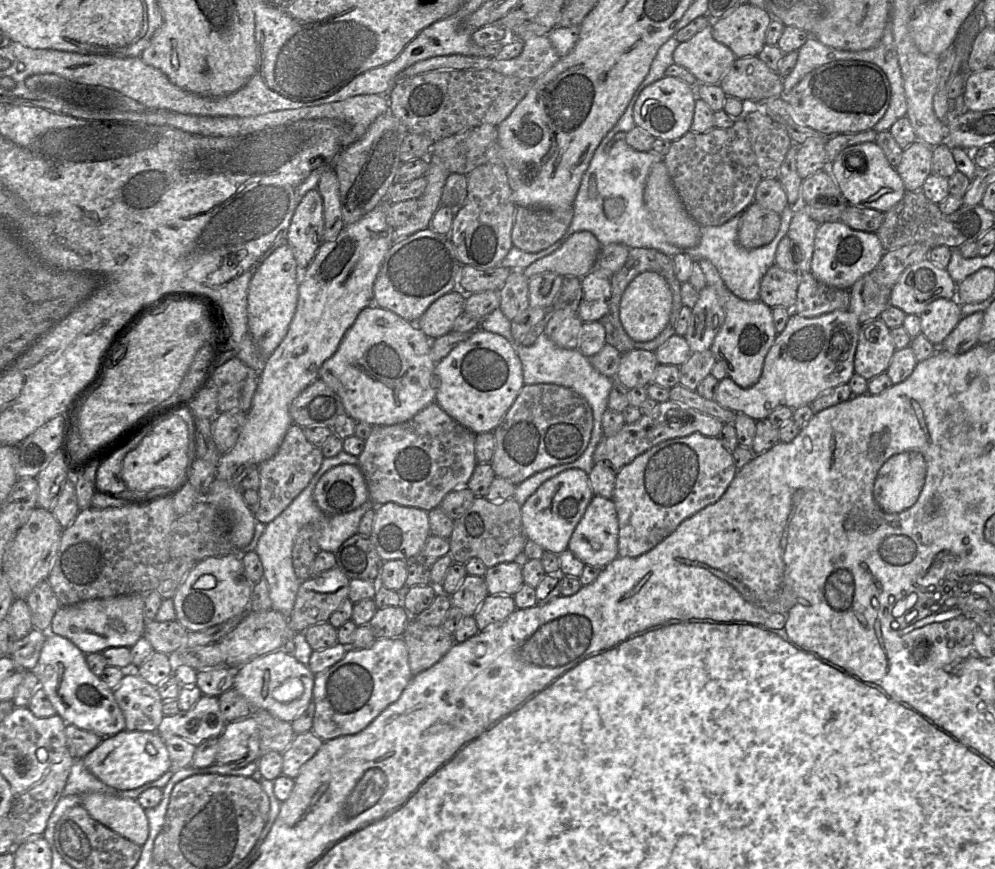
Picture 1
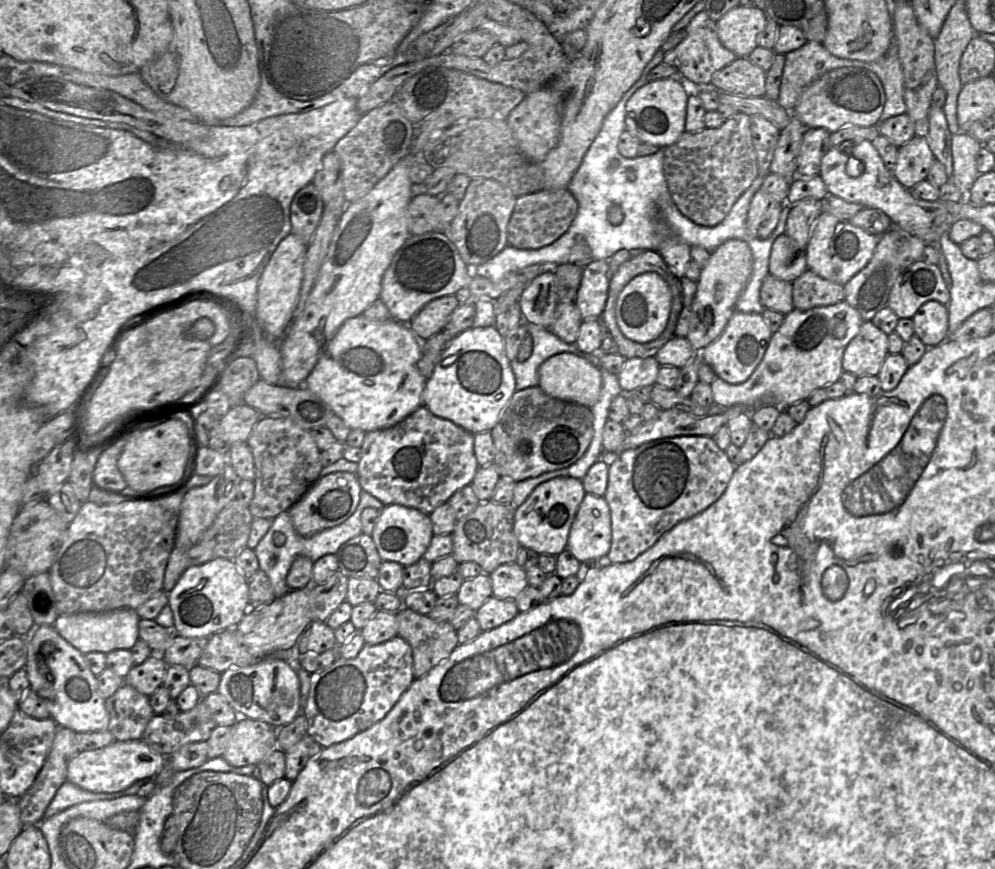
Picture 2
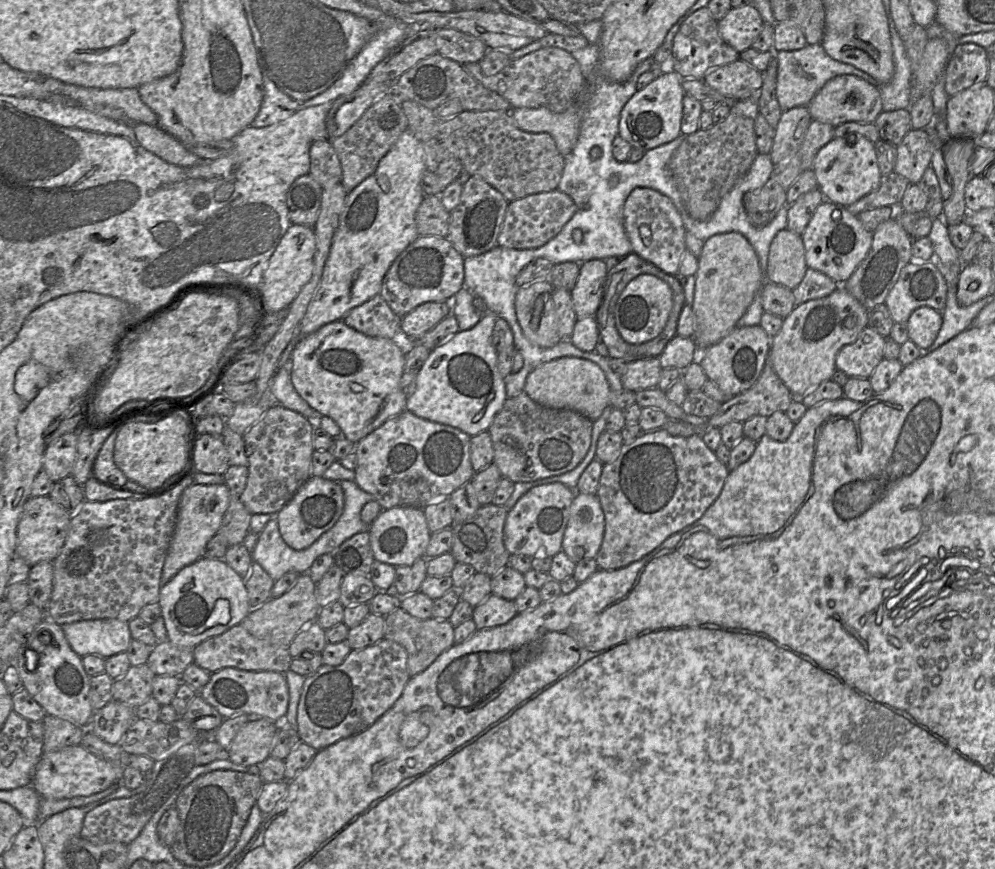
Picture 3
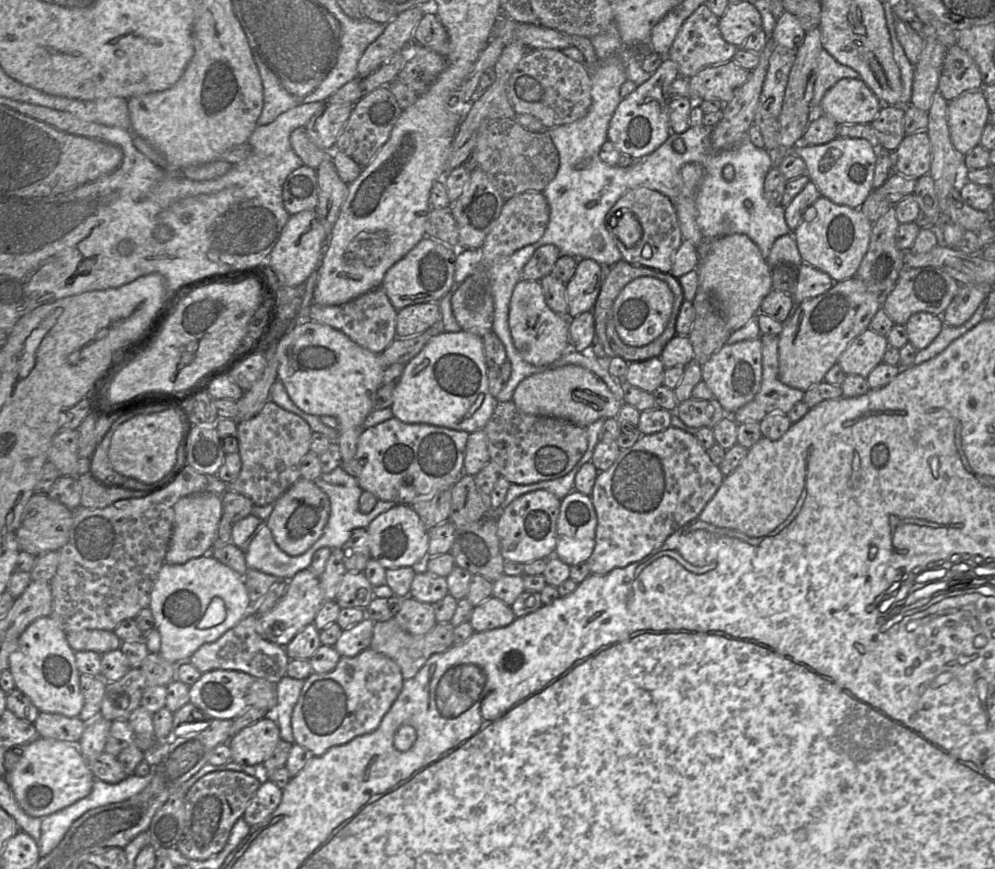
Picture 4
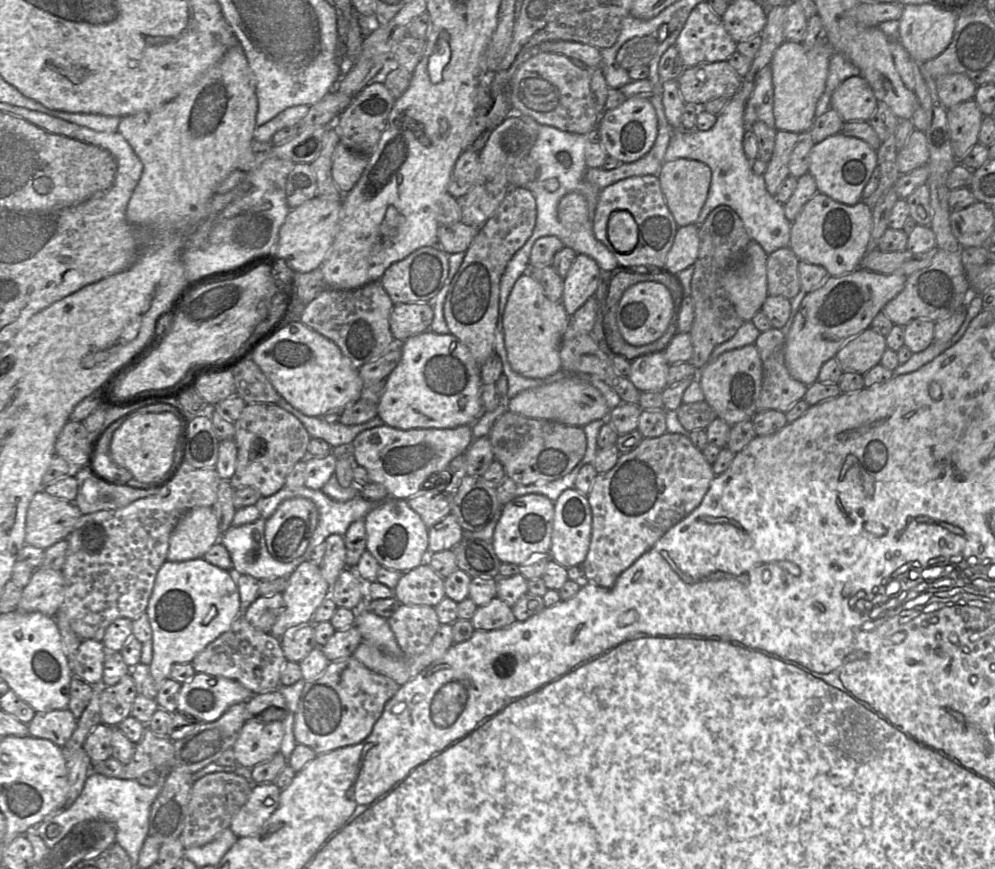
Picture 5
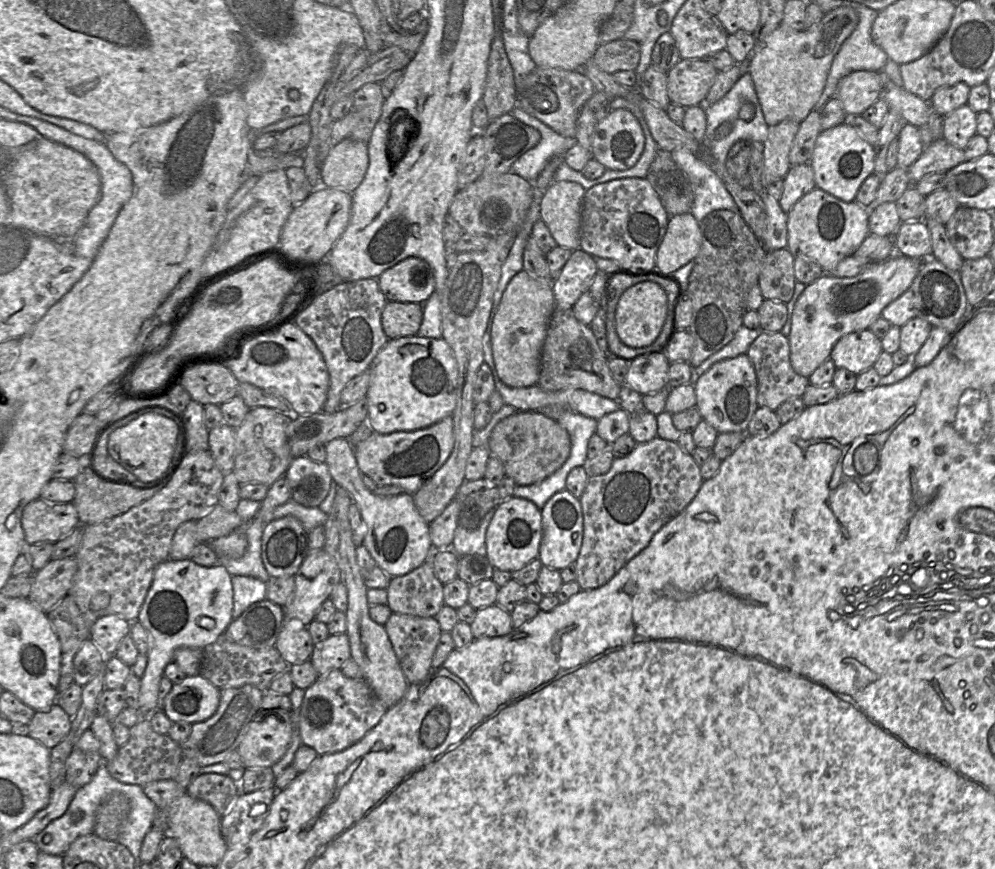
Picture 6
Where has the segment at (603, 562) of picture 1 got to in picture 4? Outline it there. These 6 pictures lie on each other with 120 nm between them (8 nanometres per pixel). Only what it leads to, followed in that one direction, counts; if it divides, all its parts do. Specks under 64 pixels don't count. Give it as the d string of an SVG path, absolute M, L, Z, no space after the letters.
M572 490L561 499L554 555L569 566L586 563L595 547L596 528L590 495Z

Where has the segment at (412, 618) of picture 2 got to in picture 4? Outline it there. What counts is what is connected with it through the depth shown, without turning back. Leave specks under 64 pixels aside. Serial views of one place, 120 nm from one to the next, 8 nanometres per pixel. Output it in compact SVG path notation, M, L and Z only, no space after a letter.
M394 618L387 621L375 622L370 649L391 658L400 668L404 679L416 675L419 669L434 654L441 653L454 645L451 623L436 623L435 626L423 635L414 635L403 630Z

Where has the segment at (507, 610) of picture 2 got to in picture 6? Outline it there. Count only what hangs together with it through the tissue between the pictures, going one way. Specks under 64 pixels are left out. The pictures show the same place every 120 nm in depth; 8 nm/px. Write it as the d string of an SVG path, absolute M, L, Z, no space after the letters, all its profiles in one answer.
M498 604L478 609L470 626L474 639L504 636L513 630L510 613Z

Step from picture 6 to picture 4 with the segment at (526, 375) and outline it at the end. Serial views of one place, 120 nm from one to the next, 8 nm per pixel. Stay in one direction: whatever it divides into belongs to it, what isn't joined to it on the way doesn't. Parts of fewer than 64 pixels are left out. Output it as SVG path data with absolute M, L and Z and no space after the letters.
M521 279L515 285L509 305L509 329L521 357L535 366L550 364L569 348L570 319L555 313L546 303L539 280Z

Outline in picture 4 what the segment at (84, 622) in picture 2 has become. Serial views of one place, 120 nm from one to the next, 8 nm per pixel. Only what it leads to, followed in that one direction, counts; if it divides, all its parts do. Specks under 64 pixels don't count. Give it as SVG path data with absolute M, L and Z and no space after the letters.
M81 630L66 632L66 639L73 651L94 651L101 655L120 649L122 641L113 631Z

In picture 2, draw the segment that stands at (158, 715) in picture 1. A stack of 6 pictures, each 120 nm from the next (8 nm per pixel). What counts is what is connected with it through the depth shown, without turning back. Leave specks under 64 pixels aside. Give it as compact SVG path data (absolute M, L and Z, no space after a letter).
M125 683L105 700L109 714L108 731L115 740L141 739L147 724L156 715L149 700L149 696Z

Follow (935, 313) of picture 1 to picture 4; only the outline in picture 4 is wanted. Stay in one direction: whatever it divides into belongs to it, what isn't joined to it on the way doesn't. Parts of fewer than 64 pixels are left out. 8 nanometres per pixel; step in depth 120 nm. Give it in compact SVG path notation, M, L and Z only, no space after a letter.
M929 312L915 313L905 323L908 342L917 350L922 350L929 346L938 336L942 326L941 316Z

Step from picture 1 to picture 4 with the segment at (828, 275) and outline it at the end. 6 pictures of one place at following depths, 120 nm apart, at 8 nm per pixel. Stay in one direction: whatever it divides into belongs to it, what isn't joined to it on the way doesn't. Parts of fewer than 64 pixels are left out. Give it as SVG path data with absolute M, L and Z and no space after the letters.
M821 196L805 211L804 220L792 234L802 261L827 273L836 283L856 275L868 250L872 225L860 209L837 205Z

